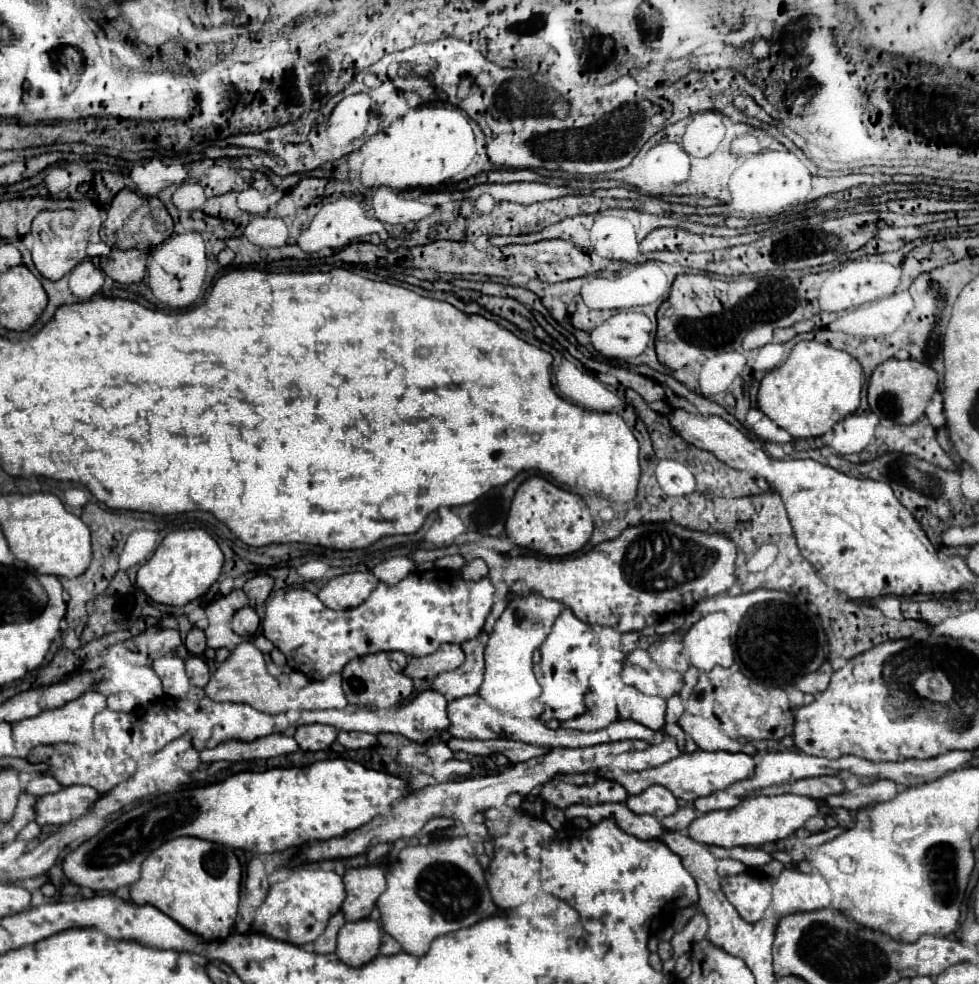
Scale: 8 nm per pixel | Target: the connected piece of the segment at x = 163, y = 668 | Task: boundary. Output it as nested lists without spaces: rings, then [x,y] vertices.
[[[164,655],[164,657],[156,657],[150,663],[152,671],[158,675],[158,679],[162,681],[164,687],[164,695],[168,697],[184,697],[190,691],[190,681],[188,681],[188,673],[184,669],[184,659],[176,657],[176,655]]]

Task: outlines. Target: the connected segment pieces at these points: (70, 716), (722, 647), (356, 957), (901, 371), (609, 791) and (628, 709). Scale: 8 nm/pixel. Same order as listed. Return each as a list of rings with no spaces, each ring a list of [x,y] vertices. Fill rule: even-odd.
[[[98,691],[84,693],[80,701],[72,701],[72,705],[64,705],[64,709],[54,709],[52,713],[40,713],[40,717],[24,719],[12,725],[12,739],[30,739],[32,745],[54,745],[54,743],[82,743],[92,735],[92,719],[94,715],[106,707],[106,697]]]
[[[724,611],[708,613],[692,625],[682,641],[694,667],[710,671],[712,667],[730,667],[734,663],[730,625],[730,617]]]
[[[376,921],[346,923],[338,933],[336,957],[348,967],[364,967],[380,955],[380,925]]]
[[[886,359],[882,361],[868,381],[868,405],[878,417],[888,417],[894,423],[914,423],[924,415],[926,403],[938,387],[938,373],[916,359]]]
[[[578,773],[578,775],[554,777],[544,785],[542,797],[554,807],[566,809],[574,803],[584,803],[584,805],[596,805],[606,801],[624,803],[628,795],[614,781],[606,781],[602,777],[596,777],[594,773]]]
[[[624,685],[617,693],[618,719],[636,721],[652,731],[662,731],[666,725],[666,699],[644,695],[634,685]]]

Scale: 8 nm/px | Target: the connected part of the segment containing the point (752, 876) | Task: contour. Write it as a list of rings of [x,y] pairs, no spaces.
[[[756,871],[722,877],[720,889],[734,905],[738,915],[748,923],[760,921],[772,901],[772,883]]]

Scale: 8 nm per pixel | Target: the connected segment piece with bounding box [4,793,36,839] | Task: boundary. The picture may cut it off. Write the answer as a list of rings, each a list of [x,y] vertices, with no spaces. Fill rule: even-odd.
[[[22,793],[20,799],[18,799],[18,805],[14,809],[14,815],[10,817],[8,823],[4,823],[4,837],[6,839],[14,839],[16,833],[28,823],[28,821],[34,821],[34,811],[32,811],[32,805],[34,805],[34,797]]]

